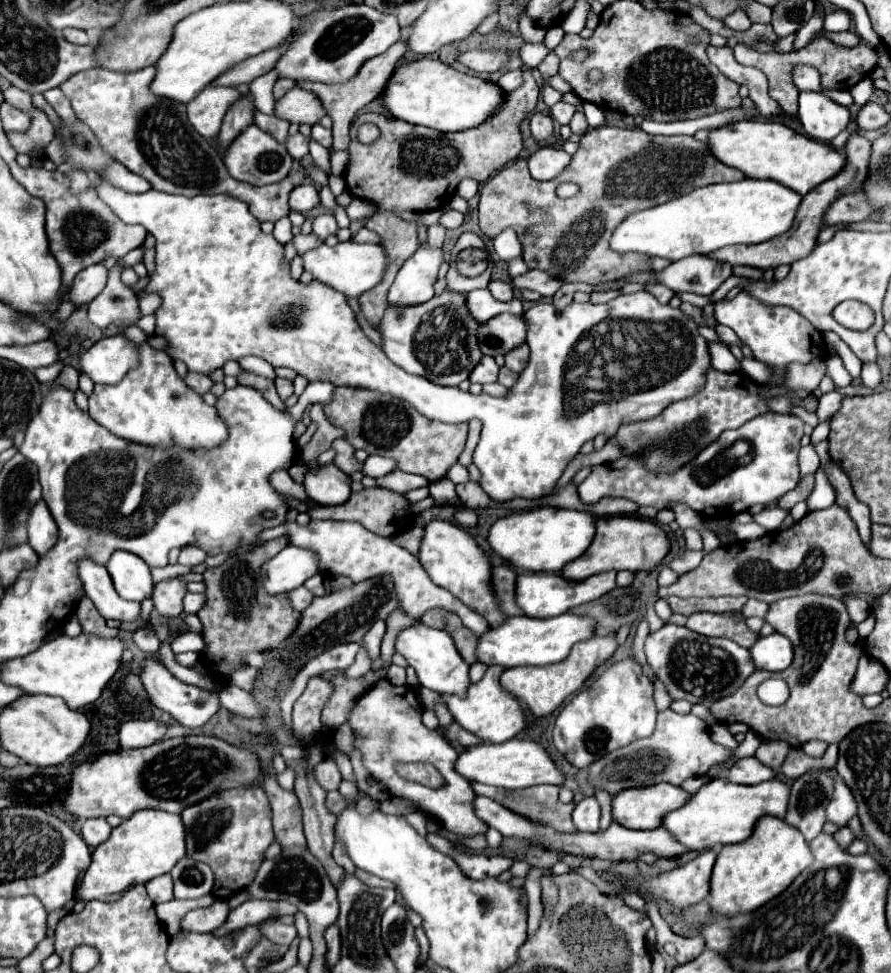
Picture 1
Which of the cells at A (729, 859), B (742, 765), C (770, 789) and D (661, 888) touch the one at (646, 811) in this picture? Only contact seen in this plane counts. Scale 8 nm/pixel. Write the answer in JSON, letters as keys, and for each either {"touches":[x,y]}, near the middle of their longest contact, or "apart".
{"A":"apart","B":"apart","C":{"touches":[676,810]},"D":"apart"}

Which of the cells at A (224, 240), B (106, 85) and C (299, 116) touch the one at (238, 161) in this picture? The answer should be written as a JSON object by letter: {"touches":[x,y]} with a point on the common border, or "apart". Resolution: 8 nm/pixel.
{"A":"apart","B":{"touches":[249,182]},"C":"apart"}

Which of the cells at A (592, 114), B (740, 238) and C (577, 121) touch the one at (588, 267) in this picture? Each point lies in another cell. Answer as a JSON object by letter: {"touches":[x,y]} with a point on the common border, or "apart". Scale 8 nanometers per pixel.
{"A":{"touches":[597,126]},"B":{"touches":[655,206]},"C":{"touches":[583,133]}}

